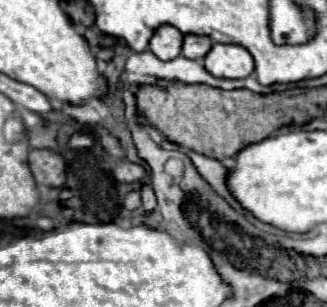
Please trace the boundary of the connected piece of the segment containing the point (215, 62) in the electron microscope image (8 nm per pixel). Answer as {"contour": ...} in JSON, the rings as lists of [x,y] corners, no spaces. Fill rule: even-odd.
{"contour":[[[213,44],[203,64],[217,78],[247,78],[253,72],[251,54],[239,44]]]}

